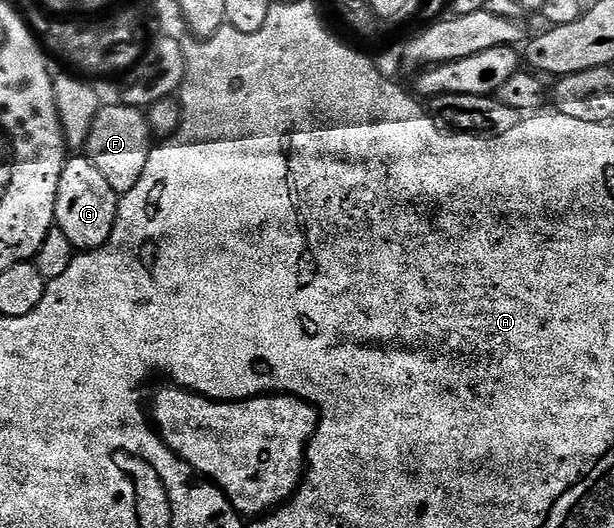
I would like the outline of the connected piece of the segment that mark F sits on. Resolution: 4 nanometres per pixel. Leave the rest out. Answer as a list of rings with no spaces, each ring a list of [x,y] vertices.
[[[117,103],[103,104],[102,110],[92,123],[92,131],[84,149],[91,161],[94,161],[100,171],[104,171],[115,190],[131,189],[144,175],[148,167],[150,150],[152,148],[152,125],[147,114],[141,108]]]

